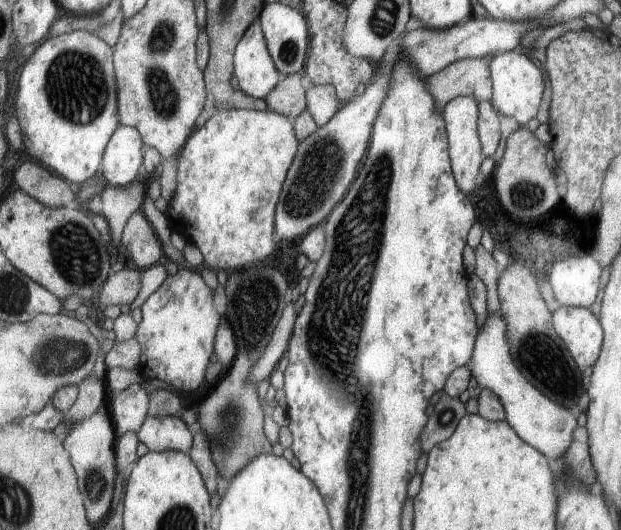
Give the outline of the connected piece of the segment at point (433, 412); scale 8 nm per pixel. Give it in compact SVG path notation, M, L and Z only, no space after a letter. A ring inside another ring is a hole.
M442 392L437 403L430 409L429 420L423 436L420 436L425 440L425 452L428 453L435 444L449 438L465 413L464 404L458 397L450 397Z

